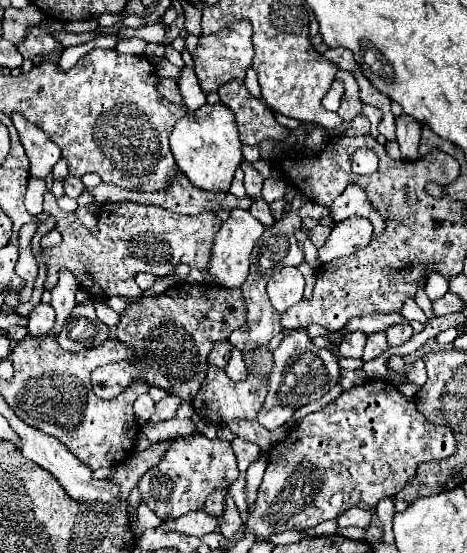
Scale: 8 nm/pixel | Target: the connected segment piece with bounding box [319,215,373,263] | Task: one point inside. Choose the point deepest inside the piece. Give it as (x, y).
(349, 236)

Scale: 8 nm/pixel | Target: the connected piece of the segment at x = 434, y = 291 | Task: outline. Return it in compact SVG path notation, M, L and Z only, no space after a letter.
M437 271L427 277L427 295L429 295L431 301L437 299L437 297L441 297L441 295L445 295L447 291L449 291L449 281L447 281L447 277L443 277L443 275L437 273Z

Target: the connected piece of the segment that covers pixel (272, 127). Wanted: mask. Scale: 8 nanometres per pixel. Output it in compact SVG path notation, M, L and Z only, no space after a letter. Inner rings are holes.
M233 79L231 83L221 85L217 93L221 103L233 109L243 145L259 147L259 143L265 139L279 143L291 135L291 131L275 119L273 111L261 99L249 93L243 79Z

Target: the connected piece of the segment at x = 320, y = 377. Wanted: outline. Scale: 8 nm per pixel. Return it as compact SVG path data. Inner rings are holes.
M297 329L293 335L287 335L281 345L273 351L273 359L275 365L269 379L269 393L257 413L257 421L269 431L285 425L291 415L305 403L321 399L331 387L335 387L339 377L337 359L327 349L317 349L307 337L305 329Z

